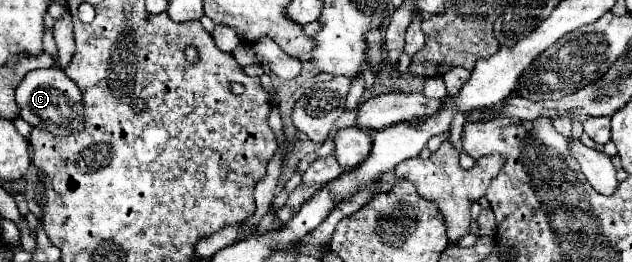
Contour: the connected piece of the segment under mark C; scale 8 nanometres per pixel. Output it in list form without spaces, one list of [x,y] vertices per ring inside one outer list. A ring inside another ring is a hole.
[[[60,68],[32,70],[16,88],[16,102],[20,106],[20,116],[32,126],[40,126],[56,136],[68,136],[72,132],[84,130],[84,100],[80,88],[64,74]]]

